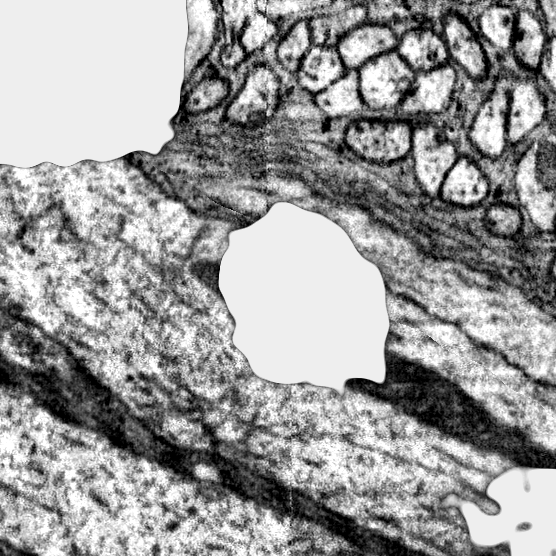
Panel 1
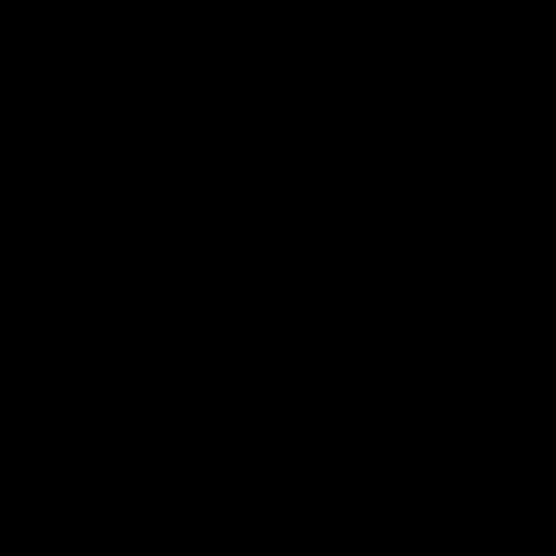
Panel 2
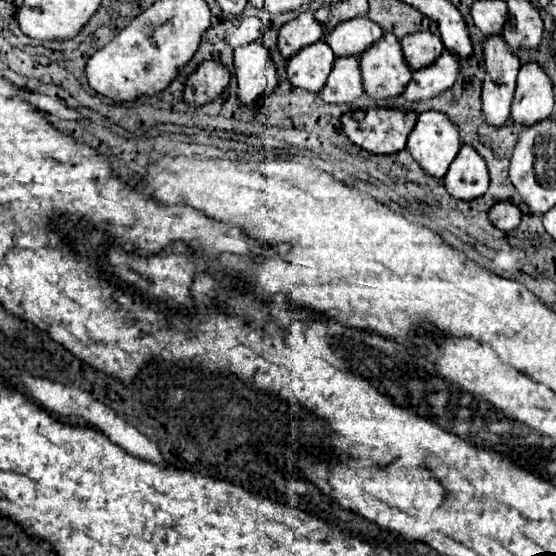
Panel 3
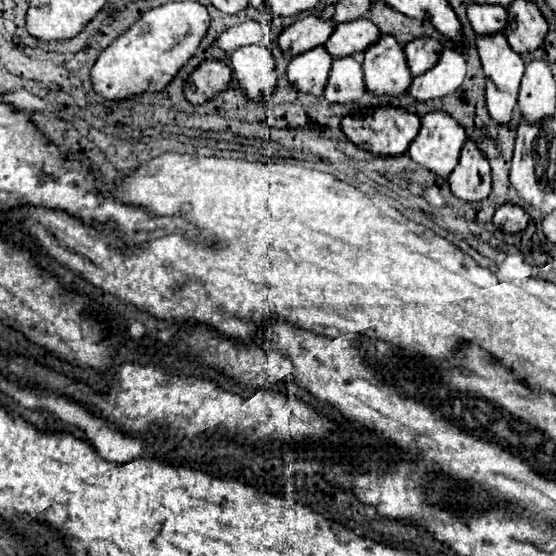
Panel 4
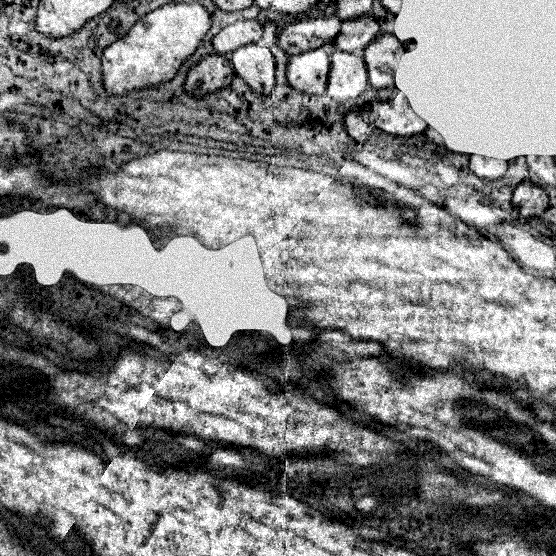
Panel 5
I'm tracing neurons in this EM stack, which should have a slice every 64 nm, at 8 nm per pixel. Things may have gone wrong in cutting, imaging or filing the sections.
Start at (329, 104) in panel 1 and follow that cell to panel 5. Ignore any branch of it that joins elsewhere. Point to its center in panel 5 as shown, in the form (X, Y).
(348, 76)

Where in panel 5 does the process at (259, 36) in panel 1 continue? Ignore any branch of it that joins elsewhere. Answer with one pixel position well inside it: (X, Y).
(244, 31)

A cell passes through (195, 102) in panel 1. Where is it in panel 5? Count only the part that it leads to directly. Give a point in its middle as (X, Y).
(212, 73)

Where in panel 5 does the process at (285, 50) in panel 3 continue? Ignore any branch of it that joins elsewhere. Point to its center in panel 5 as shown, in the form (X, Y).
(312, 33)

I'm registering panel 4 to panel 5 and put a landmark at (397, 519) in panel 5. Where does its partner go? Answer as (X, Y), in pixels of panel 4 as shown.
(401, 523)

